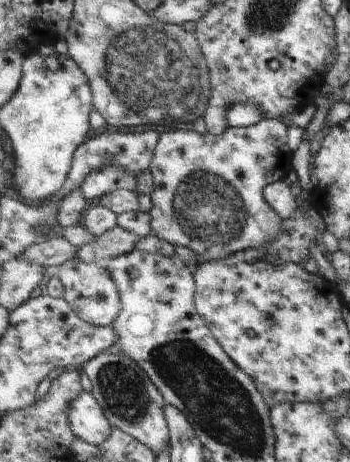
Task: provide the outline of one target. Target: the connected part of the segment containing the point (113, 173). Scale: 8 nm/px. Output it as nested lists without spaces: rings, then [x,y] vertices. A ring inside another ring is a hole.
[[[106,167],[102,171],[94,171],[82,187],[82,195],[86,201],[92,199],[104,199],[106,195],[118,191],[118,189],[130,189],[136,191],[136,183],[138,179],[134,179],[134,175],[124,173],[122,169],[116,167]]]

